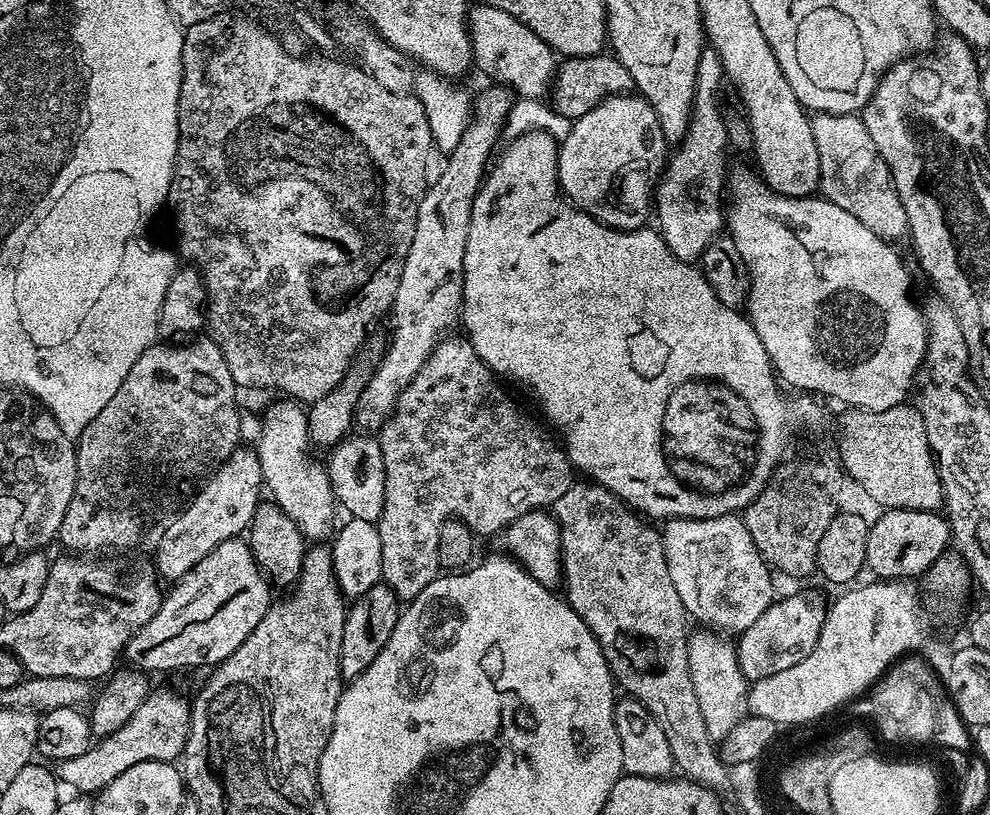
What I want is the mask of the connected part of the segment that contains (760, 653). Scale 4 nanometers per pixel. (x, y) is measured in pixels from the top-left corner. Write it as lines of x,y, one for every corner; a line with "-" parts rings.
802,590
782,600
777,599
764,610
755,624
743,632
742,638
746,640
747,654
761,662
760,670
765,675
790,669
814,650
821,636
827,609
828,600
825,600
818,590

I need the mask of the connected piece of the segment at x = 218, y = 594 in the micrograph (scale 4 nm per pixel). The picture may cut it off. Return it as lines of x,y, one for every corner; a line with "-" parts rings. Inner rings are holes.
235,538
222,542
216,549
208,554
187,574
171,585
172,593
165,595
160,602
158,614
142,626
130,638
130,642
124,647
122,656
131,667
147,674
154,672
176,672
179,668
200,668
203,664
215,666
221,664
262,622
269,608
274,603
273,589
270,581
260,570
256,562
256,555
252,552
249,541
244,538

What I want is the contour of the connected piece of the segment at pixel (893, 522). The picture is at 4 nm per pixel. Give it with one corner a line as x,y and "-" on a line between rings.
889,508
879,514
876,521
871,521
866,538
864,563
867,571
873,572
873,577
886,580
923,577
925,570
949,551
950,529
947,519
939,511

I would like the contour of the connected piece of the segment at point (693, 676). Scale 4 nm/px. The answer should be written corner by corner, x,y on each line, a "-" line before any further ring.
693,631
688,637
688,665
690,666
690,682
694,682
694,694
698,694
698,710
702,710
702,718
706,722
706,734
714,742
719,742
738,726
738,722
744,719
748,712
749,680
744,678
744,672
740,669
740,660
736,657
736,648
731,644
731,639
721,638
715,631

